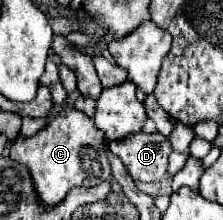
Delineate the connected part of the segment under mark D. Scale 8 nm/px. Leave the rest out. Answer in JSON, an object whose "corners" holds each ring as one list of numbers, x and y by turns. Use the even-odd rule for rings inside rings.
{"corners":[[137,132,109,142,109,150,121,158,135,182,157,182,167,174,167,158,173,148,169,138,159,132]]}

